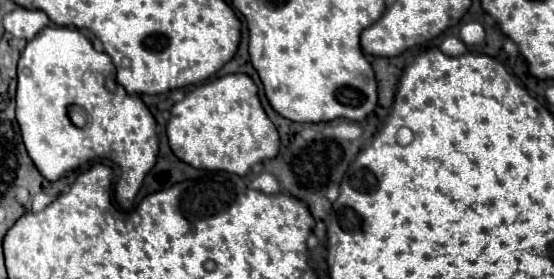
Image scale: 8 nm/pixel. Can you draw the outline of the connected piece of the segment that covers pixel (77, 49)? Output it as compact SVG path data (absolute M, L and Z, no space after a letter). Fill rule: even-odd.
M47 25L31 41L27 41L25 51L21 53L21 59L19 59L17 123L21 127L23 143L27 147L29 157L33 159L39 173L49 181L57 181L67 171L77 169L77 165L83 165L83 163L99 159L99 157L109 157L121 171L119 181L115 185L115 199L123 209L131 209L145 175L155 165L159 141L157 141L157 133L155 133L155 119L153 119L151 111L147 109L147 105L141 101L141 97L127 95L127 93L121 95L121 93L107 89L105 83L113 73L115 73L115 65L113 65L111 57L105 51L95 51L93 43L83 33L79 33L73 27ZM73 103L81 105L91 115L91 121L83 129L75 127L67 117L67 107Z

